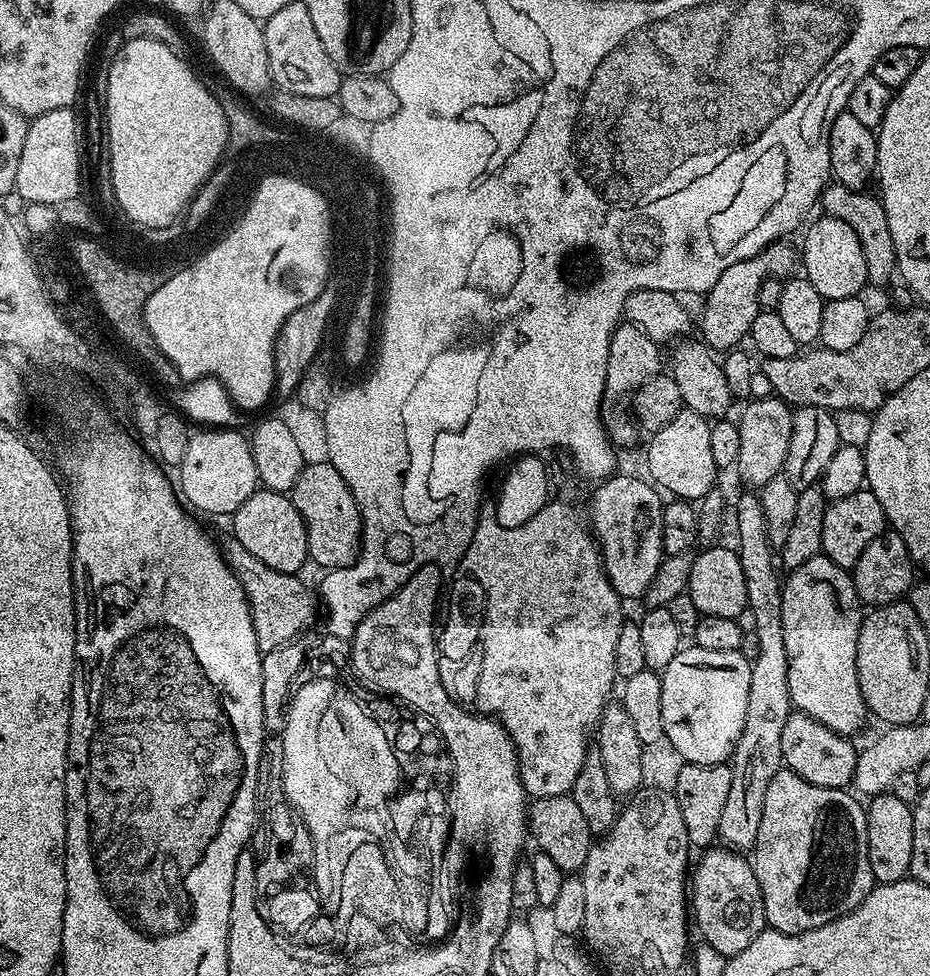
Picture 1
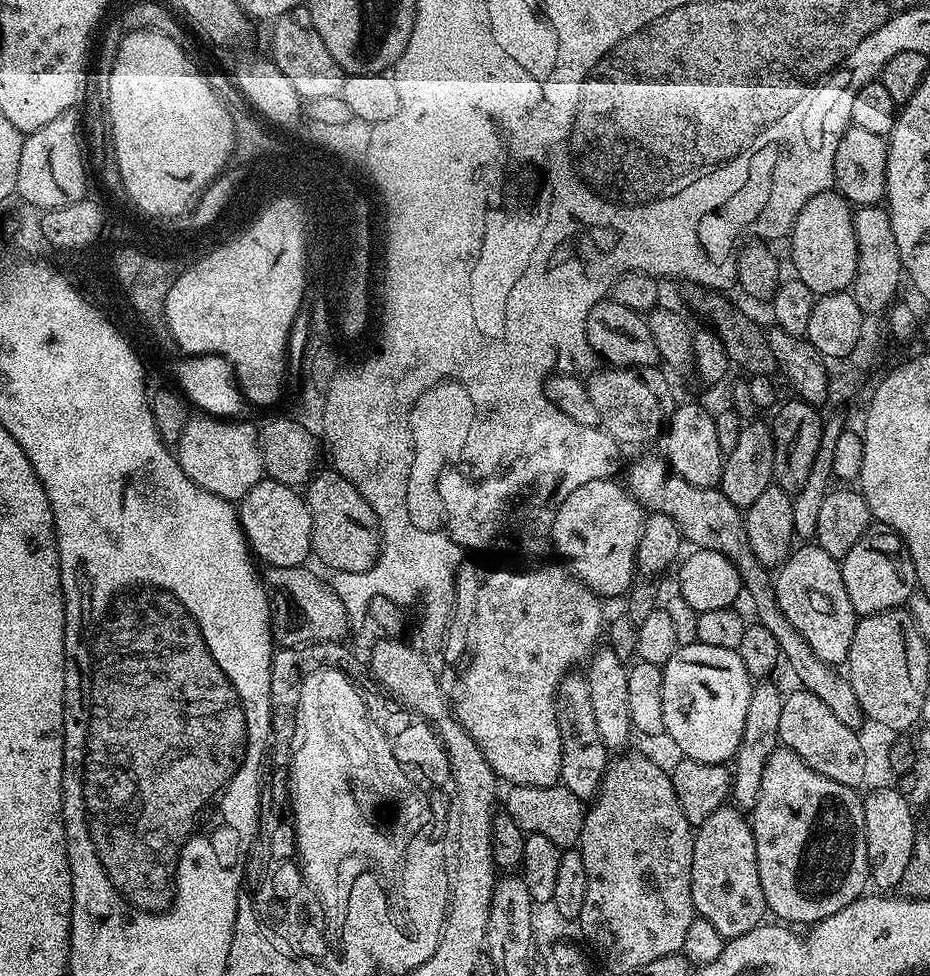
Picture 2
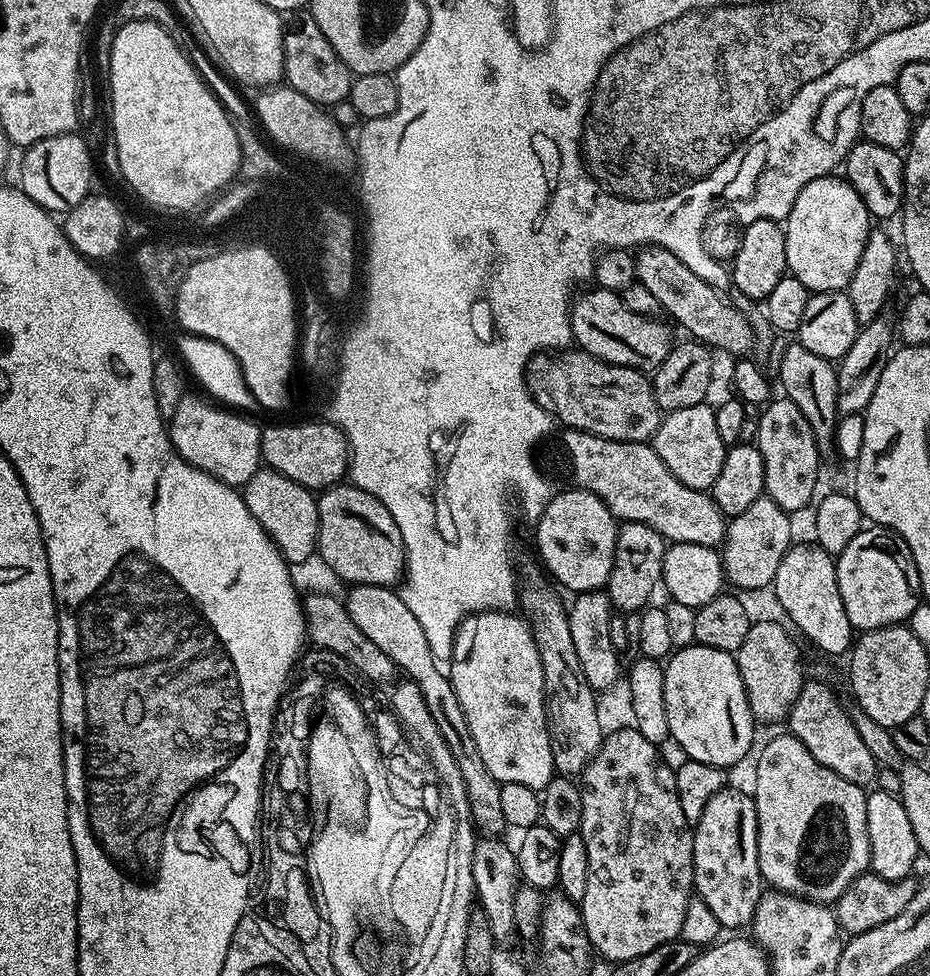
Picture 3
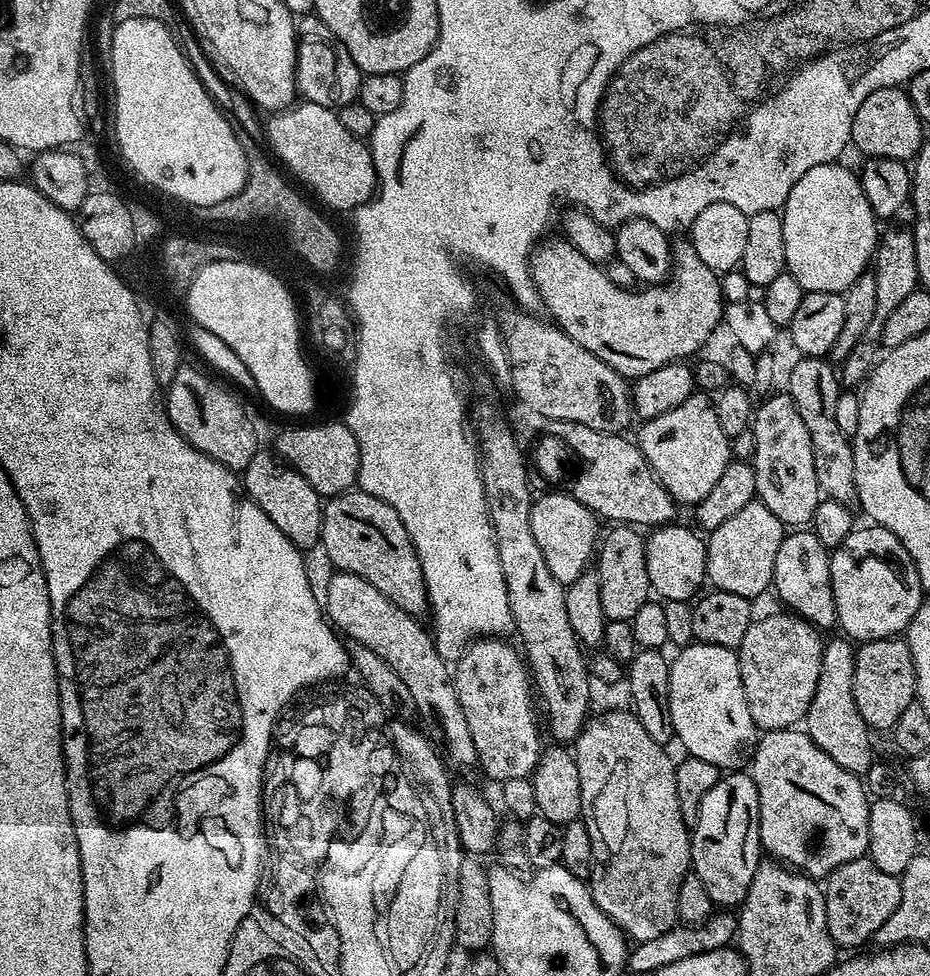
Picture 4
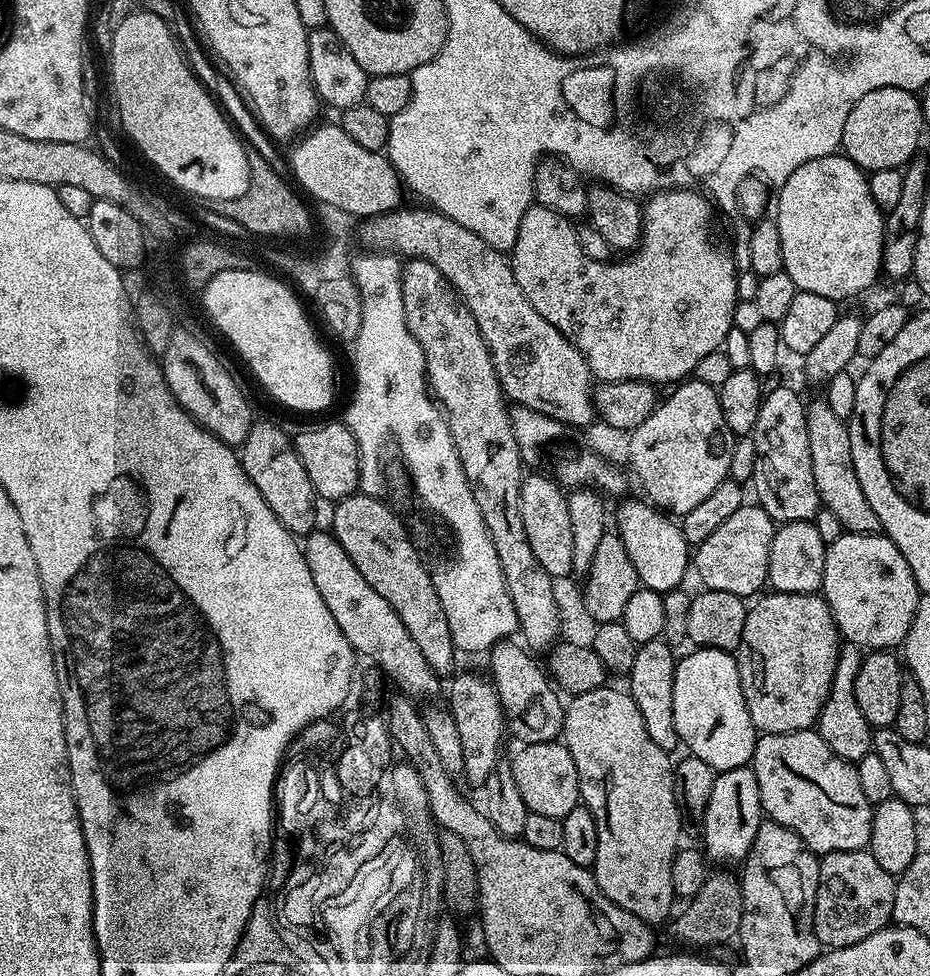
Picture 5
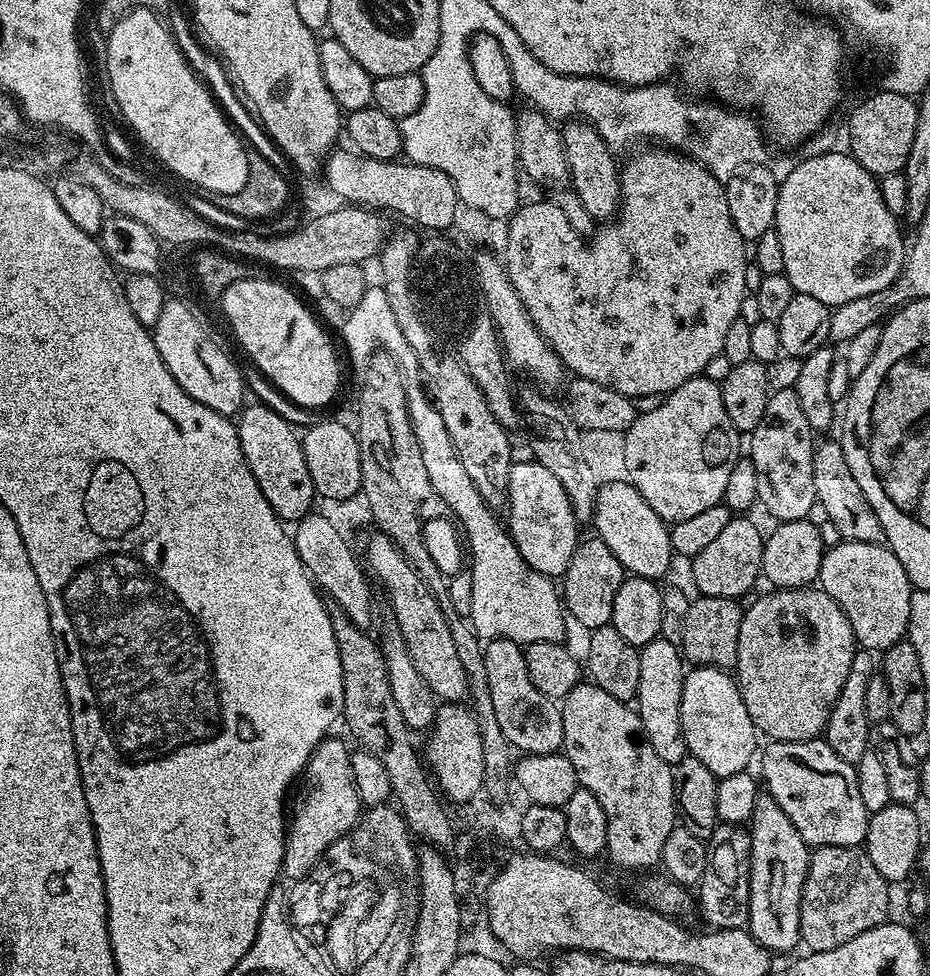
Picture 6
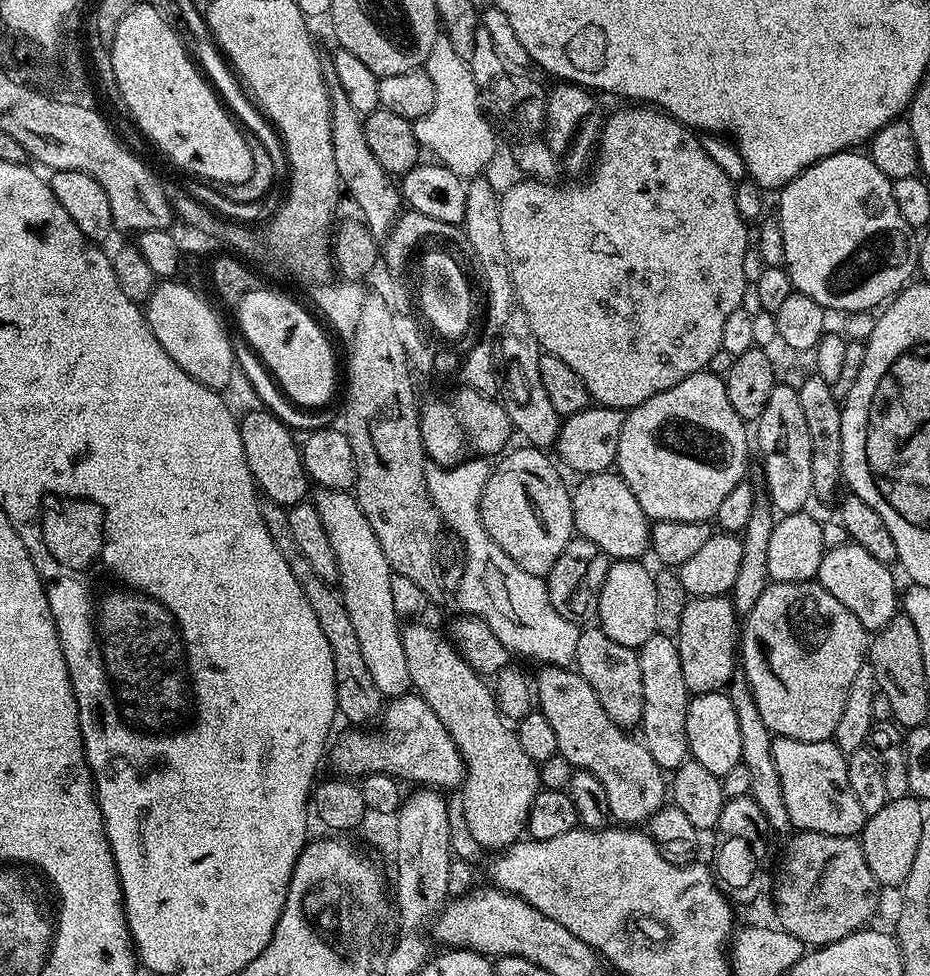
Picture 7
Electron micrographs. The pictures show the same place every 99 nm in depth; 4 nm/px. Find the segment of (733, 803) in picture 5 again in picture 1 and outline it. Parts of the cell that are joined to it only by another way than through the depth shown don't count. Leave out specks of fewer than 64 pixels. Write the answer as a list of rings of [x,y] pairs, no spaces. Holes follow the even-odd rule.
[[[713,846],[703,853],[700,865],[690,876],[690,916],[694,928],[701,932],[703,943],[714,946],[718,954],[737,956],[760,932],[765,931],[762,886],[758,886],[756,869],[747,855],[727,846]]]

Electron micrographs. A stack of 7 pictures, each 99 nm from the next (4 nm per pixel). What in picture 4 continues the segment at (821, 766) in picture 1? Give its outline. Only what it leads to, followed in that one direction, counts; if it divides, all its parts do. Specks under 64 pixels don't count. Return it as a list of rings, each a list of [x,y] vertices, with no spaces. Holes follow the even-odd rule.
[[[843,635],[825,643],[822,650],[822,670],[818,674],[818,690],[814,690],[814,698],[808,707],[808,715],[802,724],[814,743],[842,770],[850,770],[855,776],[863,777],[874,763],[872,756],[872,736],[868,723],[858,714],[858,702],[854,702],[854,666],[856,665],[856,648],[853,641]]]

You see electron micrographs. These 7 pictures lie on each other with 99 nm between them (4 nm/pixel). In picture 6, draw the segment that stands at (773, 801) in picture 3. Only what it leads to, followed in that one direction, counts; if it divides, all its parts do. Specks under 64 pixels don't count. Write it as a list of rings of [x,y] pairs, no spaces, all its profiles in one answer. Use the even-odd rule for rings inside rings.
[[[773,740],[765,743],[758,756],[762,784],[766,787],[767,795],[772,796],[782,810],[786,810],[786,818],[794,822],[798,834],[810,846],[846,846],[847,848],[861,847],[868,833],[869,812],[862,802],[862,793],[858,791],[858,778],[855,767],[847,764],[834,750],[830,750],[827,740]]]

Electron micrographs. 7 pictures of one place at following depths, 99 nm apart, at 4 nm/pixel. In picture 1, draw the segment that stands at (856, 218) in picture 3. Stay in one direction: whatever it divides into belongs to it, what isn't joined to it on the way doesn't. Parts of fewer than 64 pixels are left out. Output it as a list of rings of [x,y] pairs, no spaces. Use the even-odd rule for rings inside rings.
[[[821,215],[819,219],[813,219],[807,225],[809,228],[804,236],[804,252],[802,248],[803,275],[826,302],[860,296],[863,288],[869,287],[869,282],[866,254],[862,254],[862,242],[858,242],[858,234],[854,234],[854,230],[850,230],[850,226],[846,226],[846,222],[836,216]]]

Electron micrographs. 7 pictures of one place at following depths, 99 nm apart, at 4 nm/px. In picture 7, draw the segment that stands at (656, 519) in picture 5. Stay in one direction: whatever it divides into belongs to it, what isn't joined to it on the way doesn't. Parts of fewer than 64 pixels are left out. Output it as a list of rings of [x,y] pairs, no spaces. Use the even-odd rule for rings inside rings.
[[[609,470],[592,475],[585,475],[572,493],[572,527],[583,539],[594,542],[612,560],[640,560],[643,552],[650,548],[650,521],[648,515],[638,506],[638,498],[626,486],[626,482],[615,471]]]

